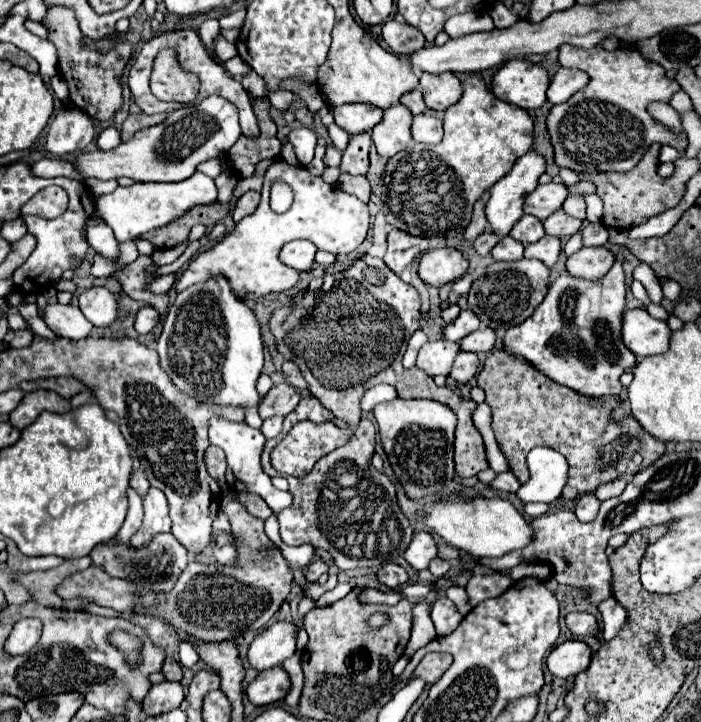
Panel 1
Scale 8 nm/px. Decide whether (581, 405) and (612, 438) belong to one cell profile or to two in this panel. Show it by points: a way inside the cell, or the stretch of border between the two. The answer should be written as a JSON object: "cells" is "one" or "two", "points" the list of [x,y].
{"cells":"one","points":[[604,441]]}

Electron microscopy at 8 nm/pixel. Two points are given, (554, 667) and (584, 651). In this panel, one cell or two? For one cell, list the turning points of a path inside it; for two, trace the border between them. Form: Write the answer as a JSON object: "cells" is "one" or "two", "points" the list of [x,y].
{"cells":"one","points":[[570,657]]}

